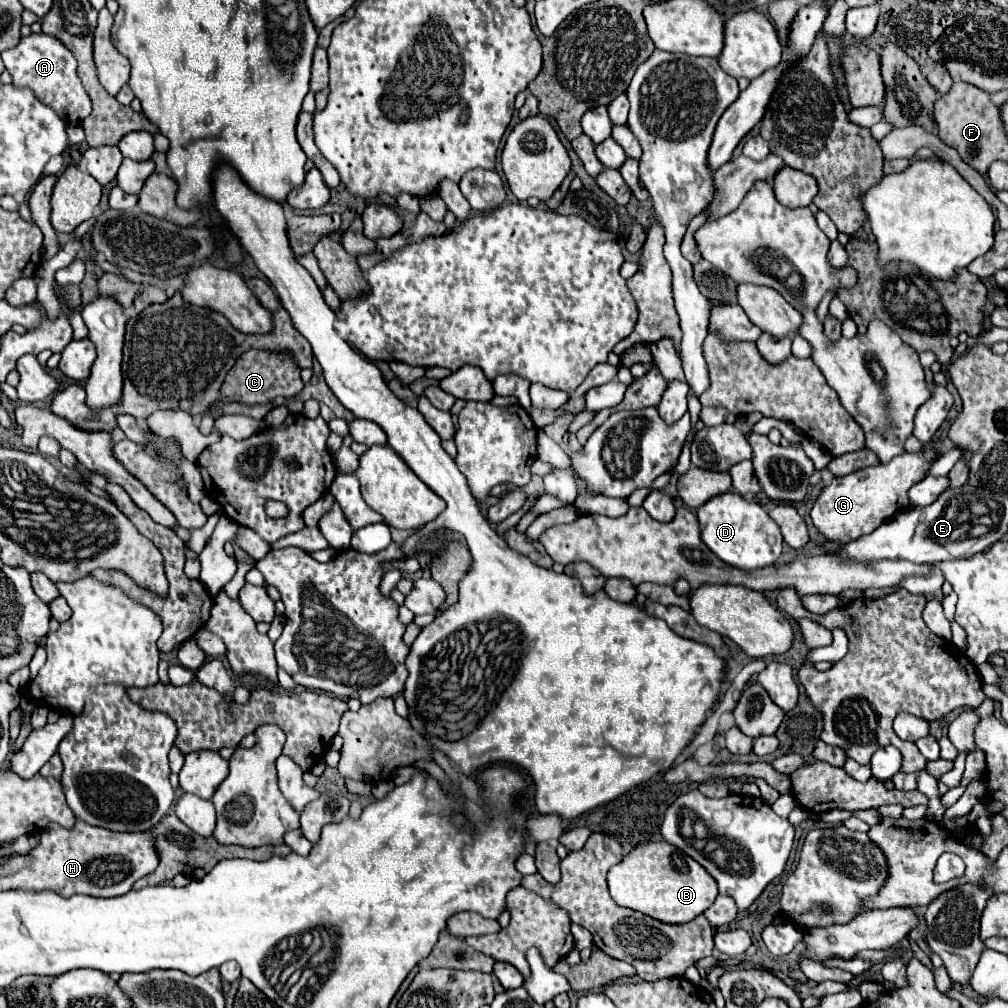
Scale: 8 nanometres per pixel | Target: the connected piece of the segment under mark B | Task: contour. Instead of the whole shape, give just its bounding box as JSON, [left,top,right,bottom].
[607,841,717,925]

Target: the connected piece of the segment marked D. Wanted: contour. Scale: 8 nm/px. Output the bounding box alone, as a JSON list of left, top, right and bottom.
[697,493,781,571]

